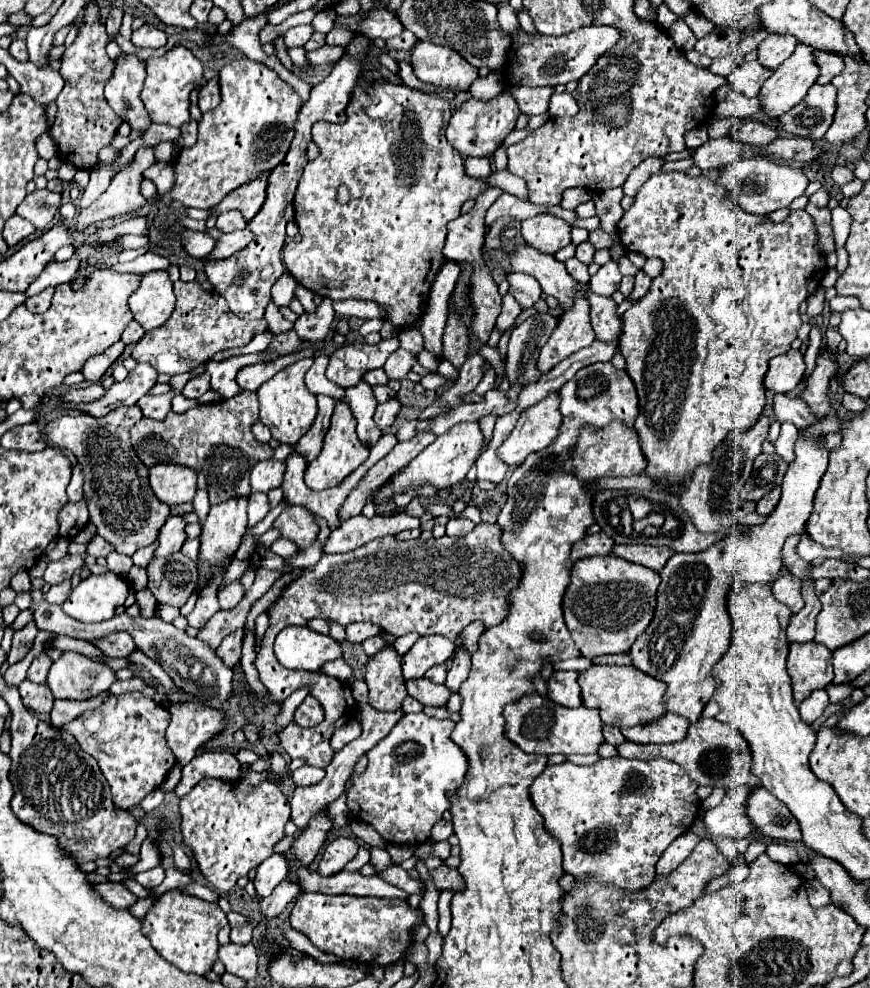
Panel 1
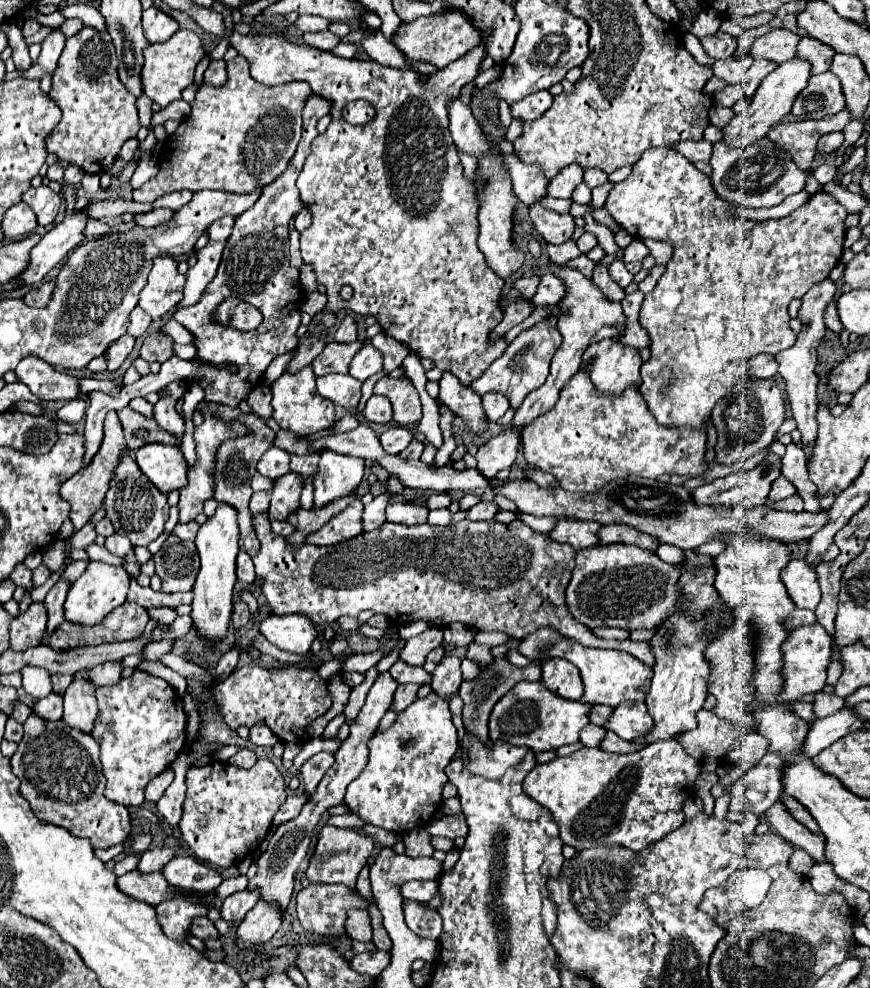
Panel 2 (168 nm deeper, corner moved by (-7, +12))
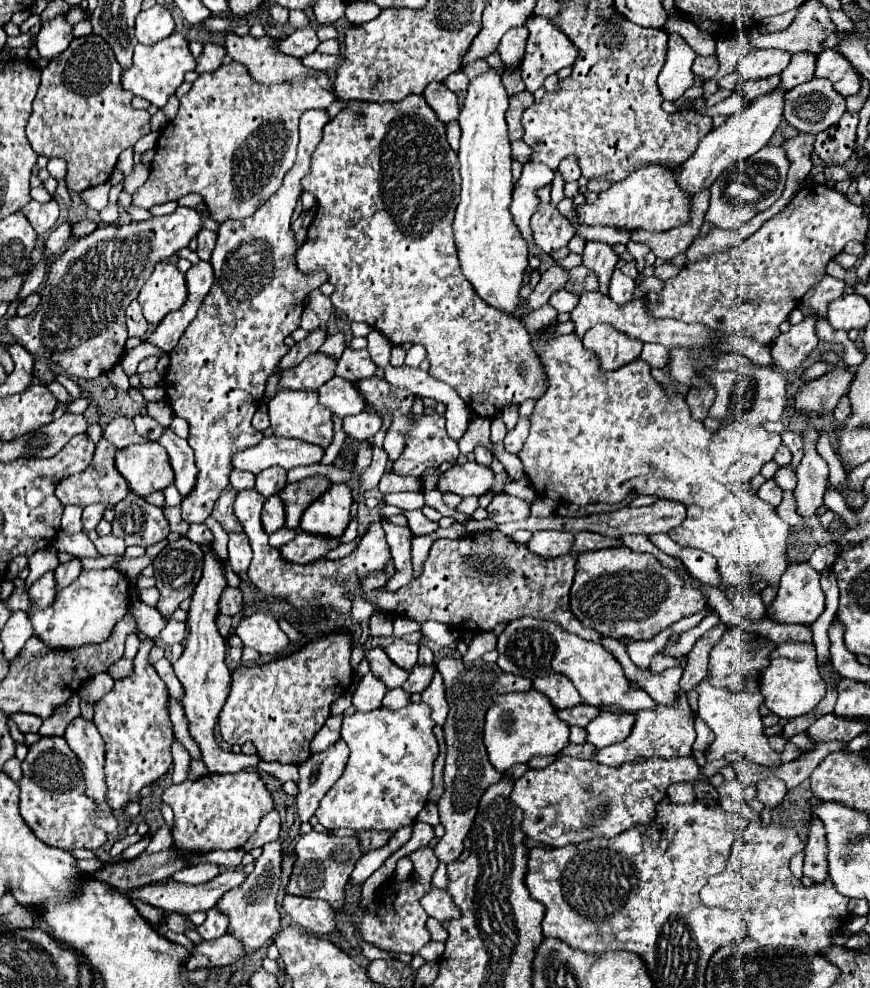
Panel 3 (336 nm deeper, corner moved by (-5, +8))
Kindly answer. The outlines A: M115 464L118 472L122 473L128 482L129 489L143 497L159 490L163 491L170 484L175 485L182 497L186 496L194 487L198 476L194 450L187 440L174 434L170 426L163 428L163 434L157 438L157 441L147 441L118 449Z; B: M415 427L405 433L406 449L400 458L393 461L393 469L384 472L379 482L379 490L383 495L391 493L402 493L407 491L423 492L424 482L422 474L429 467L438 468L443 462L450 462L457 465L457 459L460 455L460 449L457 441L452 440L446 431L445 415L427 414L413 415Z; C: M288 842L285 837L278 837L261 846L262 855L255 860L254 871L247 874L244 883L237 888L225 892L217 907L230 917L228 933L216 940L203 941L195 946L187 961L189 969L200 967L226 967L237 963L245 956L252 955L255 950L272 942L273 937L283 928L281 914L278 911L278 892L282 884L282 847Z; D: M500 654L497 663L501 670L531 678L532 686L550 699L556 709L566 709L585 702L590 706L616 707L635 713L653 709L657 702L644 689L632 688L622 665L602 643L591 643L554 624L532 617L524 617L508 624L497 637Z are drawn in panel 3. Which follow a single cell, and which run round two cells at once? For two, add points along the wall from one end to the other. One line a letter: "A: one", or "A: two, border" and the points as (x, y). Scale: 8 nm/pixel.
A: two, border (157, 441), (168, 456), (168, 461), (174, 474), (174, 483)
B: two, border (392, 469), (400, 474), (411, 474), (420, 477)
C: two, border (226, 933), (234, 934), (242, 942), (245, 955)
D: two, border (533, 681), (537, 676), (546, 673), (561, 672), (573, 684), (583, 701)

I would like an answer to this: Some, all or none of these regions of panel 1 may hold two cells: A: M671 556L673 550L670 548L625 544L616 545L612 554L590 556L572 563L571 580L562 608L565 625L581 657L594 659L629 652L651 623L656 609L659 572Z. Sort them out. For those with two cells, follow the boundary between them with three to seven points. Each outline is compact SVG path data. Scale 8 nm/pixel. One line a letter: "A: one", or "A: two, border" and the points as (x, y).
A: two, border (612, 554), (650, 567), (658, 573)

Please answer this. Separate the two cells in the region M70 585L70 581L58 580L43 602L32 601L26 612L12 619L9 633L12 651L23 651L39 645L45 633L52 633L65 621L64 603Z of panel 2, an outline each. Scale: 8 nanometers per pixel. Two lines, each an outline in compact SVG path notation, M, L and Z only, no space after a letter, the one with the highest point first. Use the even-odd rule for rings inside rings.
M58 580L46 595L46 599L43 600L48 614L47 633L52 633L57 626L65 621L64 603L70 585L70 581Z
M34 602L26 612L20 613L18 617L12 619L10 624L9 645L12 651L23 651L33 646L39 645L40 639L47 633L48 614L43 602Z

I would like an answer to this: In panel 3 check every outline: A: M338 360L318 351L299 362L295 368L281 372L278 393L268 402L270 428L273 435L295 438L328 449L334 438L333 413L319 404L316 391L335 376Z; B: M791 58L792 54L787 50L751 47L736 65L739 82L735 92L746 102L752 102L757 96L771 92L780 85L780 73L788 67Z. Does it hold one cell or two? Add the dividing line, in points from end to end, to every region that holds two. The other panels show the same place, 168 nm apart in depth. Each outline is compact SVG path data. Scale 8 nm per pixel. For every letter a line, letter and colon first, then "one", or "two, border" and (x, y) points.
A: two, border (278, 391), (284, 387), (290, 387), (299, 390), (313, 390), (315, 392)
B: two, border (779, 75), (772, 74), (767, 77), (751, 78), (738, 82)

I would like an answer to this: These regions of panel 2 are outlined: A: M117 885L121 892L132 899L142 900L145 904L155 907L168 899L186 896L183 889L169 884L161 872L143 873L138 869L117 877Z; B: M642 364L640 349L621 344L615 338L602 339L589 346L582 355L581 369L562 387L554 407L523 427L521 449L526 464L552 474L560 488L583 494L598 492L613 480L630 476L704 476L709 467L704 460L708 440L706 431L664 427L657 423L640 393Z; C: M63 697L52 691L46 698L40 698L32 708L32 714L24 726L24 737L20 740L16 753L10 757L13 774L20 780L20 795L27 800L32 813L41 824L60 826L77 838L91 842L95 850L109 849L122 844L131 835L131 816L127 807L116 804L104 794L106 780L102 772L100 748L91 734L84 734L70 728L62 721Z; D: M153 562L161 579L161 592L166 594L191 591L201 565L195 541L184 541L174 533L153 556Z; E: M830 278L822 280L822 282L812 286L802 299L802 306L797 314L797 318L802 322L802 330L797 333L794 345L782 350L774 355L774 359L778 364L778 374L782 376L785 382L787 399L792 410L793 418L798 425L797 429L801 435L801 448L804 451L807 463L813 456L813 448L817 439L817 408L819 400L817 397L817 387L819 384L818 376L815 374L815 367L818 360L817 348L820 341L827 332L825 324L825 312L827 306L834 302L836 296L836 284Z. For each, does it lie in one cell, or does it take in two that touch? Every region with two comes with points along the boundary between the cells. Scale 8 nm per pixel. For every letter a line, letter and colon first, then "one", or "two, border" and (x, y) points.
A: one
B: two, border (580, 369), (585, 371), (595, 388), (602, 394), (617, 395), (628, 386), (638, 387)
C: two, border (32, 713), (34, 712), (41, 719), (61, 720)
D: one
E: one

